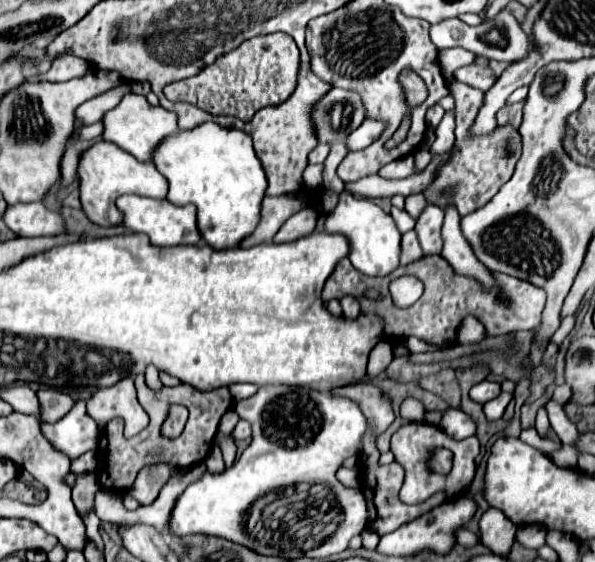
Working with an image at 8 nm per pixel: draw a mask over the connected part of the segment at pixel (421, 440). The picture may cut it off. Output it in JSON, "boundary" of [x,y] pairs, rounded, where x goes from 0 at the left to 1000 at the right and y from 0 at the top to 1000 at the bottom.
{"boundary":[[[682,753],[679,760],[672,760],[655,785],[655,802],[662,806],[666,820],[679,831],[682,849],[679,849],[679,863],[672,870],[672,888],[686,899],[703,899],[709,891],[716,891],[726,877],[739,874],[750,867],[750,849],[726,842],[719,831],[719,817],[723,817],[723,802],[736,799],[736,795],[750,795],[760,799],[760,806],[773,806],[780,802],[776,785],[763,785],[756,778],[750,778],[750,770],[743,770],[739,760],[723,756],[723,753]]]}

